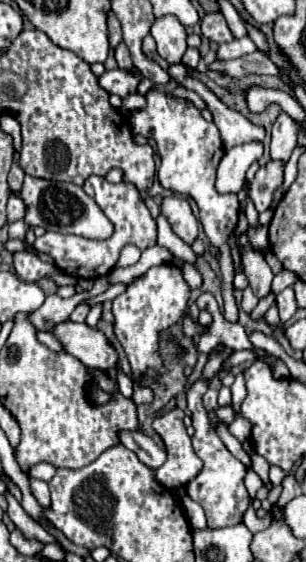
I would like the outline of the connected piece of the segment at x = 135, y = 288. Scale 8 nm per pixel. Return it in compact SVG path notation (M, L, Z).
M162 264L150 268L142 280L134 282L122 296L114 298L112 312L114 312L114 332L120 340L128 362L132 366L134 378L134 394L144 394L146 388L142 386L142 376L146 368L154 368L161 374L166 372L163 360L158 352L158 332L166 330L174 322L180 320L182 312L186 310L186 302L190 298L190 286L182 278L182 272L174 264Z

